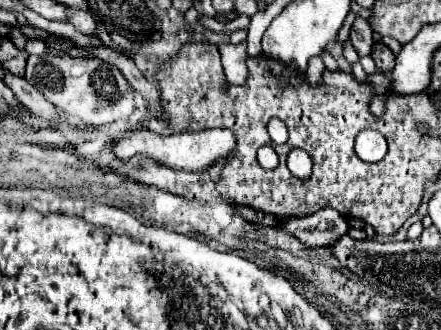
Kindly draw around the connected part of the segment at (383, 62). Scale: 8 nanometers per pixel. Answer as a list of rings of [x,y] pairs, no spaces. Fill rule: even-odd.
[[[376,42],[370,56],[372,56],[372,60],[376,62],[376,68],[378,68],[380,72],[390,72],[390,70],[394,68],[394,58],[396,58],[396,56],[392,54],[392,50],[390,50],[386,44]]]

